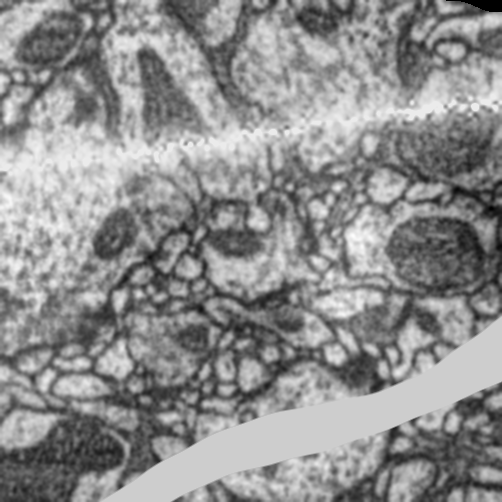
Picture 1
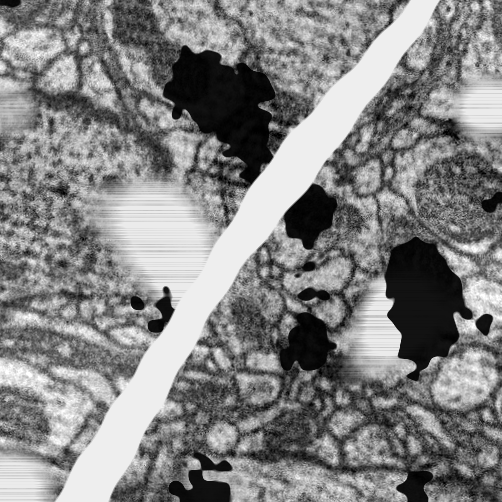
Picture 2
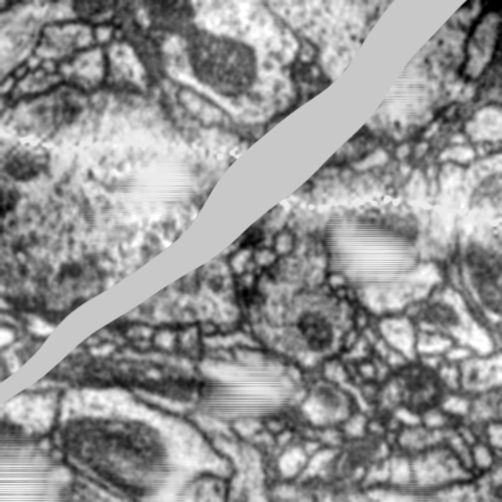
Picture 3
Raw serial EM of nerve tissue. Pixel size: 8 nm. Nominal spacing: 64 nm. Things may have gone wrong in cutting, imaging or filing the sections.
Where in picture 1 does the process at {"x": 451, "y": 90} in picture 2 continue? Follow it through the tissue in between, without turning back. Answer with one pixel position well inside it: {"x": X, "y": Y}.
{"x": 386, "y": 186}

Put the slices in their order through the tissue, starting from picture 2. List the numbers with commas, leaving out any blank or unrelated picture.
2, 3, 1

